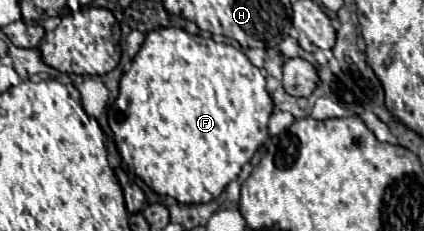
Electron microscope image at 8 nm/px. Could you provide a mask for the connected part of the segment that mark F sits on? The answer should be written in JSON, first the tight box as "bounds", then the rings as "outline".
{"bounds":[108,27,274,203],"outline":[[[162,27],[162,29],[154,29],[146,35],[140,51],[132,59],[130,69],[122,73],[120,93],[108,109],[108,125],[114,133],[114,141],[116,141],[116,147],[118,147],[118,153],[122,157],[122,161],[152,191],[156,191],[158,195],[170,195],[180,203],[208,203],[208,201],[216,199],[224,191],[224,187],[240,175],[242,167],[254,157],[254,153],[266,141],[266,137],[268,137],[268,117],[270,117],[272,109],[274,109],[274,103],[272,103],[272,99],[266,91],[266,79],[264,79],[262,71],[258,67],[254,67],[250,63],[250,59],[240,49],[236,49],[234,45],[228,45],[228,43],[216,43],[214,39],[202,39],[200,35],[190,35],[184,29]]]}

